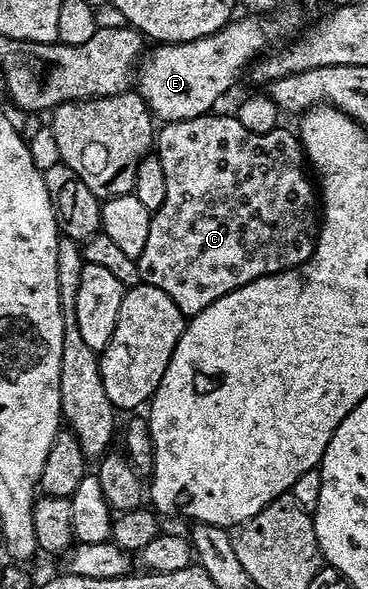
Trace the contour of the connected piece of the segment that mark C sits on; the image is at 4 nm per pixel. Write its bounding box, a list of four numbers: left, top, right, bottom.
[136,116,320,318]

